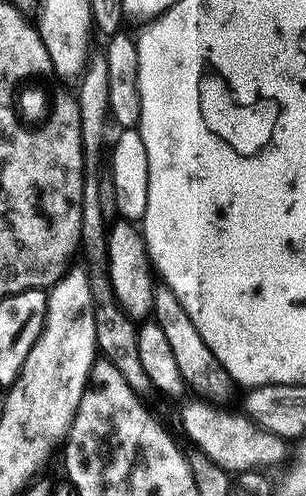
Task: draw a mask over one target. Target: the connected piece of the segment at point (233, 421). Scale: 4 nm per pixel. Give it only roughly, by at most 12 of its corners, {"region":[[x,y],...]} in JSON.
{"region":[[192,399],[193,443],[229,473],[278,464],[287,442]]}

